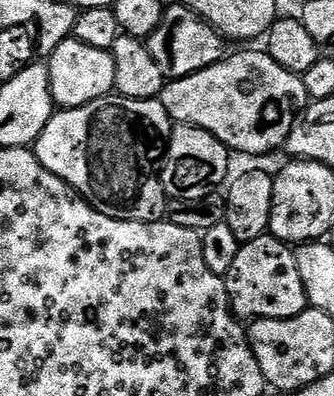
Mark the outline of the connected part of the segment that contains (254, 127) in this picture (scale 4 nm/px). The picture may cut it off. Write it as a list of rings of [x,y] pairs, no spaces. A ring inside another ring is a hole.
[[[261,49],[241,51],[238,55],[231,55],[199,73],[191,73],[191,77],[171,79],[166,82],[159,98],[167,109],[170,120],[174,124],[186,123],[195,125],[199,129],[207,129],[207,133],[219,137],[219,141],[223,141],[233,153],[242,151],[245,155],[265,155],[276,147],[284,148],[285,138],[289,136],[293,124],[297,122],[310,102],[304,78],[283,69],[279,61],[275,61]]]

